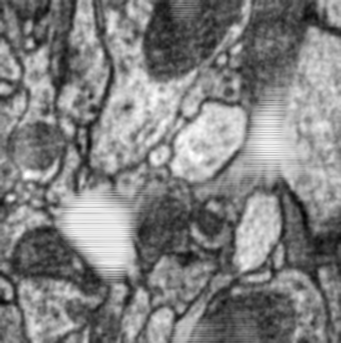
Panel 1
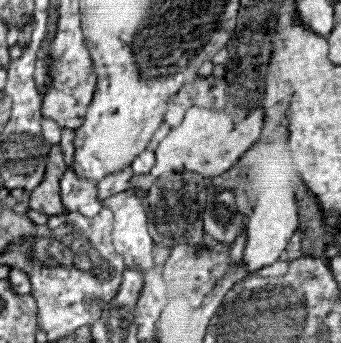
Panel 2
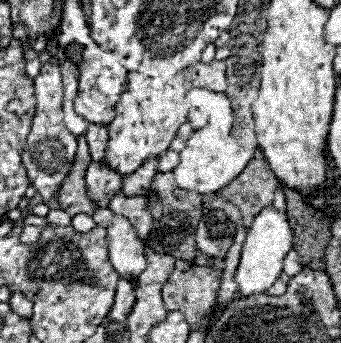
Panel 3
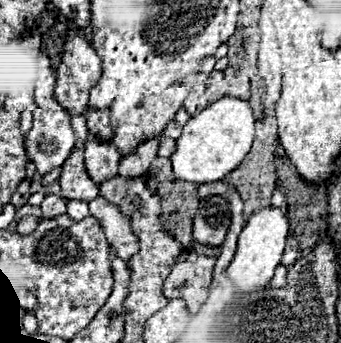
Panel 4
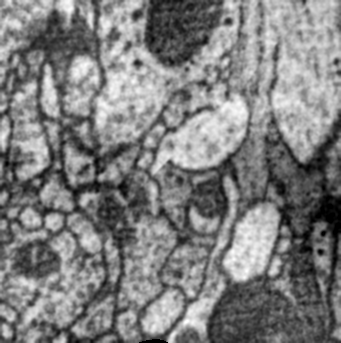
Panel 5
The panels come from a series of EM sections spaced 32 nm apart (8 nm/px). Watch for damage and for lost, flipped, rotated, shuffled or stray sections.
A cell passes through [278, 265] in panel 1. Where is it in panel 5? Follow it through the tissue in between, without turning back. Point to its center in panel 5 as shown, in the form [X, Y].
[285, 244]

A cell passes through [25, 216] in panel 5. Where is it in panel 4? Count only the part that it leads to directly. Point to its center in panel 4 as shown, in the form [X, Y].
[53, 207]

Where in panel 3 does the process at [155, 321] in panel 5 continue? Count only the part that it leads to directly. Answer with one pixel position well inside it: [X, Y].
[165, 342]

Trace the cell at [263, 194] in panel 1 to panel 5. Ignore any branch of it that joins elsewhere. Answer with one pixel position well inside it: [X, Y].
[255, 236]

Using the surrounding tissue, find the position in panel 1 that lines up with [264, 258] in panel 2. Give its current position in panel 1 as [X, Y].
[249, 266]

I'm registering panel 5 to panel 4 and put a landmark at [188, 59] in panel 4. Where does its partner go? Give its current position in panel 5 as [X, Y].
[192, 70]

